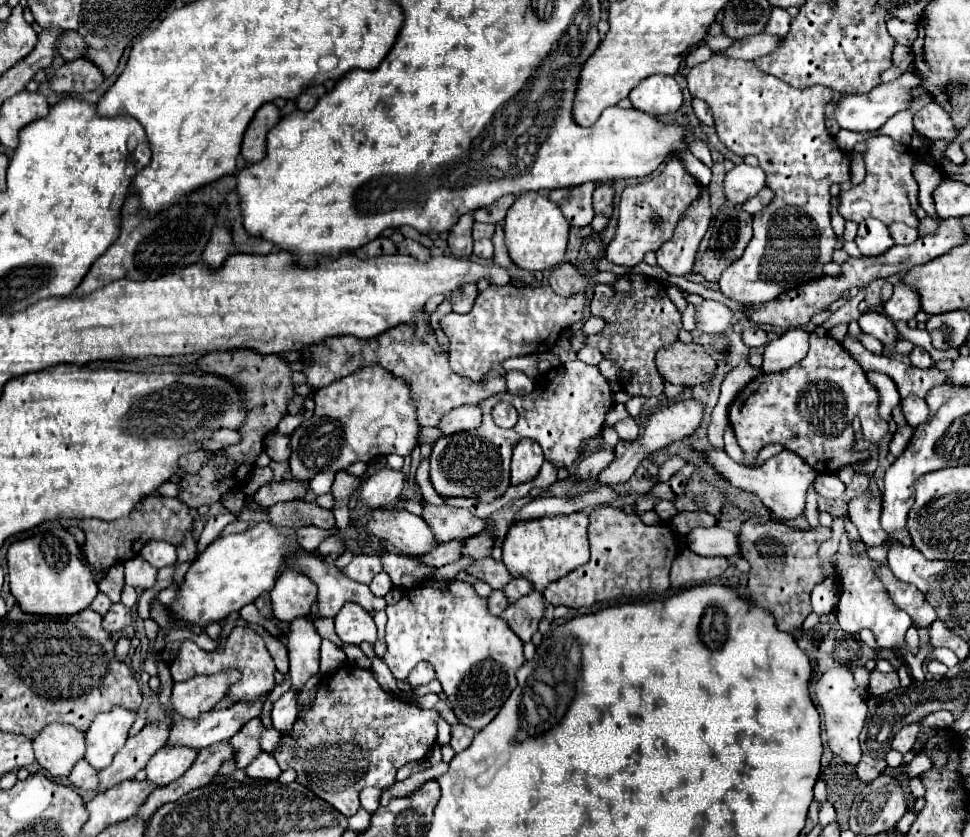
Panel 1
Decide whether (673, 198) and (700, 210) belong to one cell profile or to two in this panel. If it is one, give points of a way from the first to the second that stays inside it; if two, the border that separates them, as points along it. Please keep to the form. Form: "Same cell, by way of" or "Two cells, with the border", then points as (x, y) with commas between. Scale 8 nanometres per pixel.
Two cells, with the border (669, 240), (673, 236), (677, 223), (683, 217), (684, 212), (692, 205), (692, 202), (696, 201), (696, 198), (699, 198), (702, 188)

